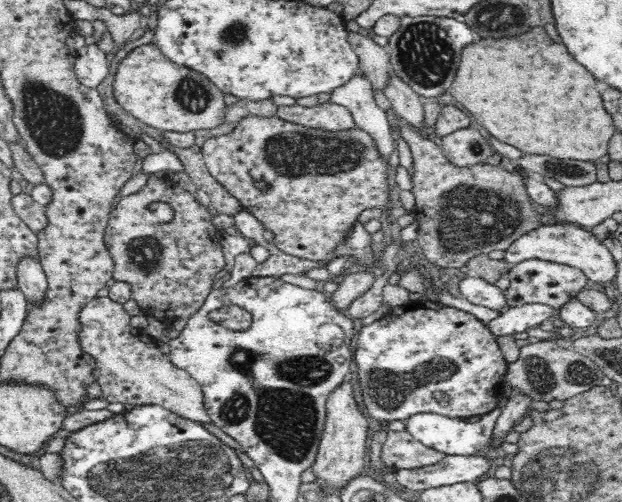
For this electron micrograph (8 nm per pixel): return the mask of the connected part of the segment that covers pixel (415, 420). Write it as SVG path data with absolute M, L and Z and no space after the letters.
M496 407L493 412L482 417L476 424L464 422L462 419L444 417L432 412L419 412L409 417L405 422L405 431L408 432L414 440L421 442L424 446L447 453L448 455L474 455L481 448L484 448L488 442L491 442L492 434L502 416L502 408Z

